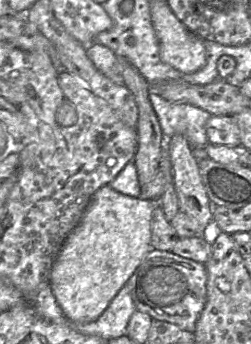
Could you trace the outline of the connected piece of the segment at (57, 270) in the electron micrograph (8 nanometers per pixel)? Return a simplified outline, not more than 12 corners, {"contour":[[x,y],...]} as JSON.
{"contour":[[109,185],[63,243],[50,285],[96,321],[151,247],[155,203]]}

